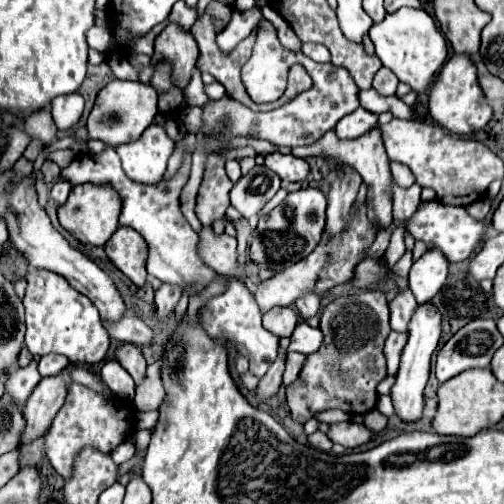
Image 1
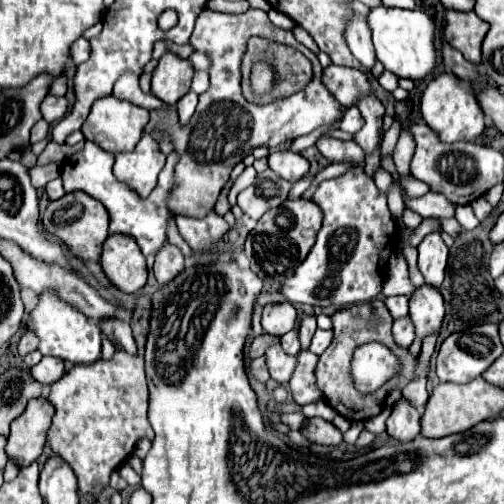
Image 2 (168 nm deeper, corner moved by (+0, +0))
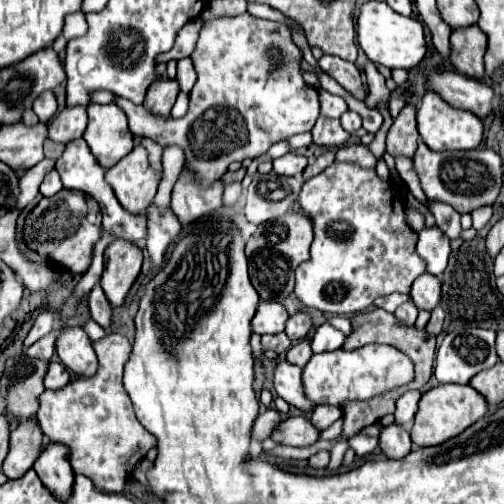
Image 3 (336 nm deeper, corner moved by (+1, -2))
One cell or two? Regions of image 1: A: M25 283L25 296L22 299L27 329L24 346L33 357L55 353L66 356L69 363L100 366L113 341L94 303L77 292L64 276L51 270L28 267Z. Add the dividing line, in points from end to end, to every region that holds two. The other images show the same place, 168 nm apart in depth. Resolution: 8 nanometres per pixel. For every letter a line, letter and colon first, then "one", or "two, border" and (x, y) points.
A: one

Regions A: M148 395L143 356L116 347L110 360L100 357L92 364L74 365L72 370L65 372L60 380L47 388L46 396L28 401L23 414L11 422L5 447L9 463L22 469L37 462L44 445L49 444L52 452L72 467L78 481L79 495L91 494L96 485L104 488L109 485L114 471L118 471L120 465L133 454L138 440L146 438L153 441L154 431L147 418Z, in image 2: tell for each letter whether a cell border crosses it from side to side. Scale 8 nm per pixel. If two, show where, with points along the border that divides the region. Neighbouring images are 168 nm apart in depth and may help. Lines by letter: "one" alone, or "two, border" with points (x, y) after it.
A: two, border (46, 395), (48, 402), (53, 408), (49, 428), (46, 432), (46, 441), (48, 443)

